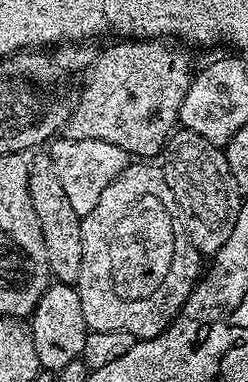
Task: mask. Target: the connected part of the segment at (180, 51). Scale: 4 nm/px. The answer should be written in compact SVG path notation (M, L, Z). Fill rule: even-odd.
M164 39L116 41L113 47L106 48L93 61L76 104L71 104L66 124L67 138L110 141L110 145L118 145L129 156L139 157L144 161L151 160L151 155L156 155L159 151L161 154L173 131L177 130L182 101L192 84L194 66L192 67L192 59L188 56L187 49L189 50L187 46Z

